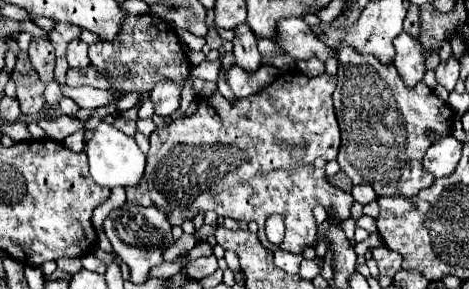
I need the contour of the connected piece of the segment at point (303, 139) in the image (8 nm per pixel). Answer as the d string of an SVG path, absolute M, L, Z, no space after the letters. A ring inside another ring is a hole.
M289 71L285 75L279 75L269 87L261 89L259 93L237 99L235 103L227 101L219 91L215 91L211 97L197 99L195 113L173 121L171 125L159 127L149 137L151 149L147 153L145 173L137 187L127 187L127 201L143 207L157 207L161 209L169 223L183 225L183 221L193 219L197 213L215 211L219 217L233 217L237 221L255 221L259 225L259 241L275 251L283 249L289 253L303 253L307 245L315 243L315 219L313 219L313 207L323 205L333 207L341 219L349 219L349 209L353 205L353 197L341 189L335 189L325 179L325 163L337 157L339 151L339 125L333 109L331 95L335 91L337 77L333 75L317 75L307 77L299 71ZM303 145L307 149L305 161L297 163L291 159L291 149ZM273 213L279 213L285 217L285 239L279 245L273 245L265 237L265 219Z

